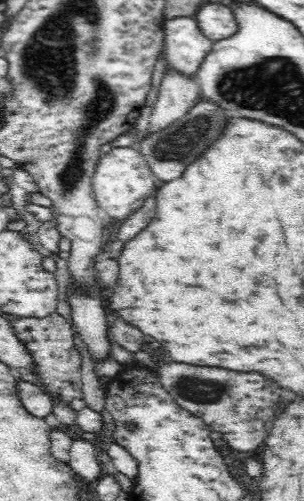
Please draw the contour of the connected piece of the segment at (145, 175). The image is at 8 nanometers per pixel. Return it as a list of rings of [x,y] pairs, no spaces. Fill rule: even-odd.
[[[113,148],[99,157],[95,172],[91,176],[91,186],[97,205],[105,218],[123,218],[134,214],[148,197],[156,194],[153,171],[141,152],[133,148]]]

